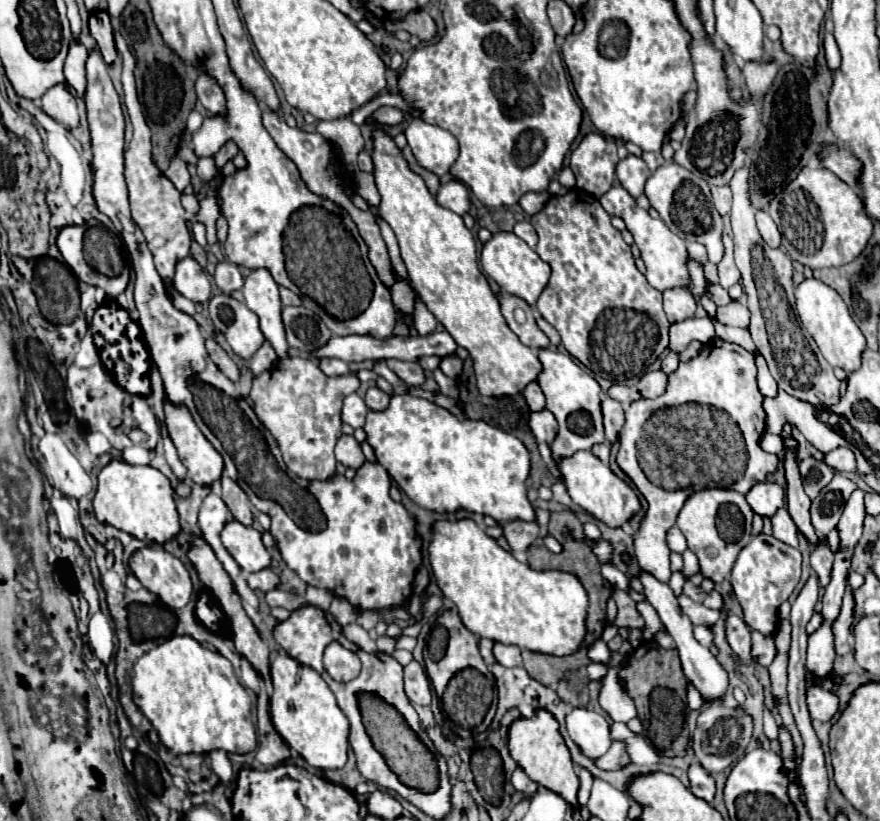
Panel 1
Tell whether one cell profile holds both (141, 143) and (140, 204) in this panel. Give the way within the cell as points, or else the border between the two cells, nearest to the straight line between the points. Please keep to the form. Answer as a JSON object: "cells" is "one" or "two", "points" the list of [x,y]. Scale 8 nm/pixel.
{"cells":"one","points":[[144,198]]}

